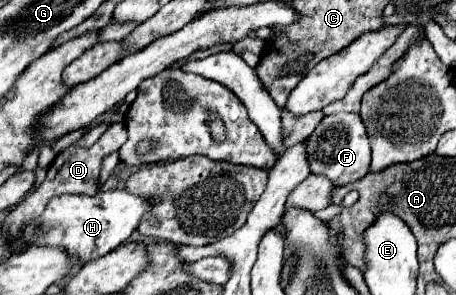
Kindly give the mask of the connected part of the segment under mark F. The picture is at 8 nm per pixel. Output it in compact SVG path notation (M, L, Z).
M337 113L323 117L321 125L311 133L307 143L311 173L327 175L337 187L353 183L367 175L369 163L371 163L371 143L367 129L361 121L361 115L357 113Z

